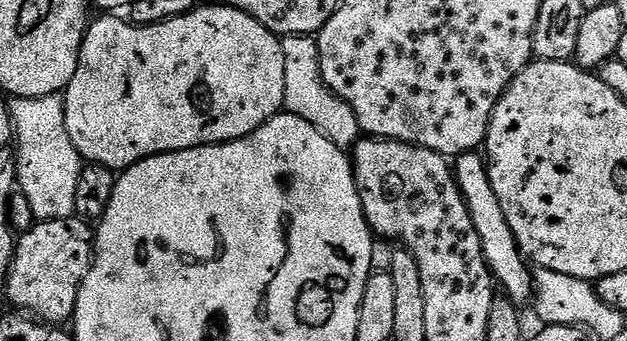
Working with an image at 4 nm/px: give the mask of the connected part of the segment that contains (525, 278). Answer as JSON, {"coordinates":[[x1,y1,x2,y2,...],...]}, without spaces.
{"coordinates":[[479,151,455,157,454,175,462,198,470,210,474,230,478,230,484,261,488,263,488,269,492,272,495,283,502,289,503,295,512,300,515,305,524,306,524,303,527,300,529,303,534,296,534,272,520,252,518,242,510,230,510,222,506,222,506,214,502,214,502,202,498,202,498,194,494,194,494,186,490,186,485,157]]}

